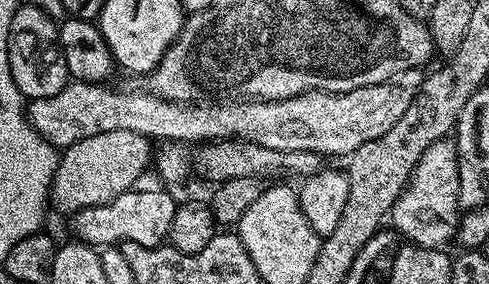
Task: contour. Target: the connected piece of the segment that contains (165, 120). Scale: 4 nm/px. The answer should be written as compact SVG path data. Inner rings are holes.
M414 67L383 83L352 91L306 91L288 99L227 101L222 105L174 103L146 89L110 91L107 85L71 81L61 93L53 93L53 97L30 100L26 104L27 121L46 143L52 143L56 149L73 145L85 137L97 137L97 133L127 129L129 133L141 133L152 141L163 139L159 141L180 145L238 137L266 149L309 150L322 157L347 157L365 145L365 141L381 137L381 133L393 129L393 125L401 121L401 113L405 113L409 101L417 97L423 77L424 72Z

